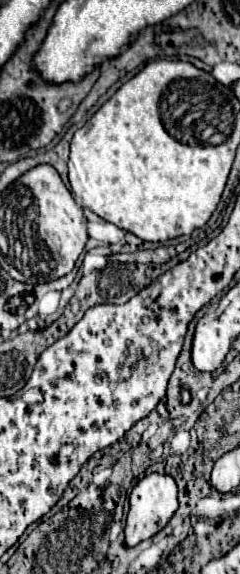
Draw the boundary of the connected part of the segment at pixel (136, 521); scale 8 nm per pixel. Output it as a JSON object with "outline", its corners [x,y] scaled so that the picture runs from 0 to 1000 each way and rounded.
{"outline":[[[613,826],[604,833],[588,833],[554,857],[546,857],[546,885],[529,895],[529,913],[521,913],[521,948],[529,951],[571,951],[596,941],[638,937],[654,927],[671,927],[704,906],[721,902],[721,895],[746,885],[746,871],[738,871],[738,843],[704,826]]]}

